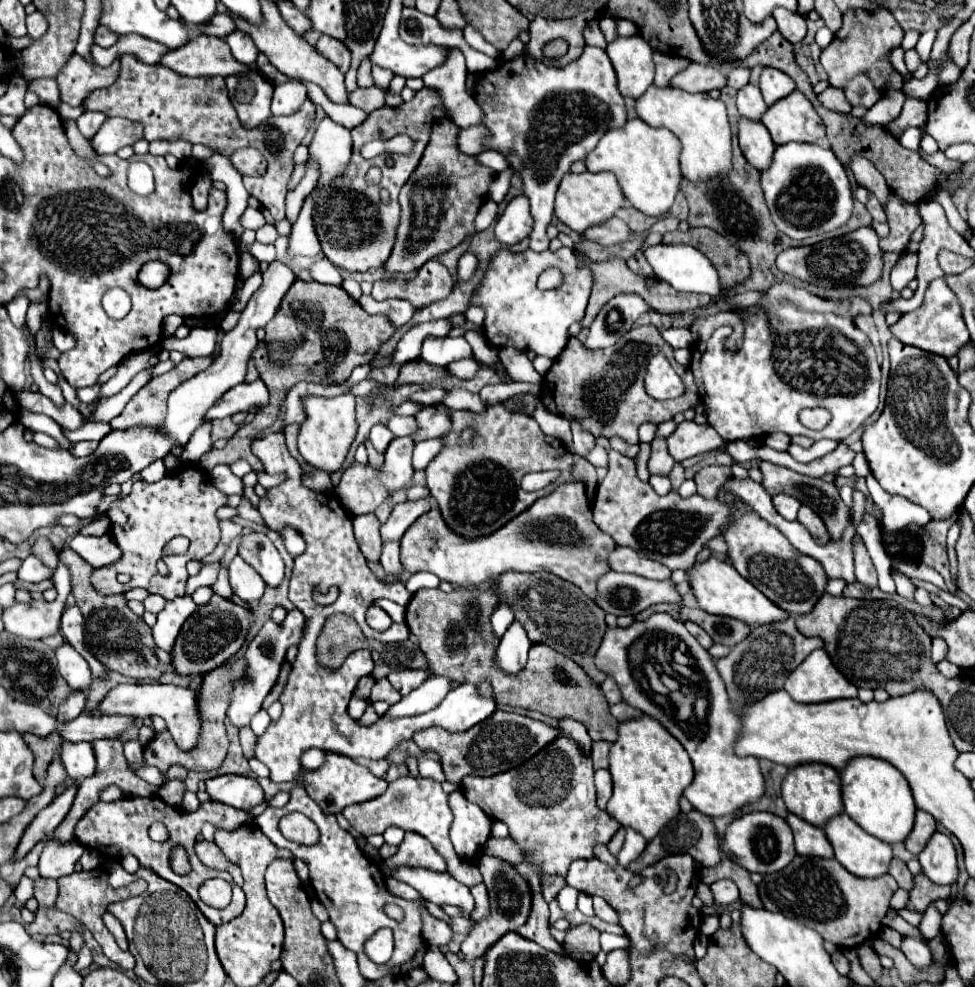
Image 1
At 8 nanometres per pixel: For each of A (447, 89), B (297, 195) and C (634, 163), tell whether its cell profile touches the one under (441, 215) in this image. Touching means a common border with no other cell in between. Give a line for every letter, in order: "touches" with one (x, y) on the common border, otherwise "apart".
A: touches (454, 122)
B: apart
C: apart

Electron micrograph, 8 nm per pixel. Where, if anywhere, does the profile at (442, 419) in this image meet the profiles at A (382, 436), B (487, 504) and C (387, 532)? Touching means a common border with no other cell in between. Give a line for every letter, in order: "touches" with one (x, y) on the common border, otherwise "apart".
A: apart
B: touches (451, 422)
C: apart

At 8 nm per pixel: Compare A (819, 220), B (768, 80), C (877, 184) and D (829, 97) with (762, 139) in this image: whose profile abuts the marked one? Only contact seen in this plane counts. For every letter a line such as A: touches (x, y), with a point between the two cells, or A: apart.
A: touches (771, 161)
B: apart
C: apart
D: apart

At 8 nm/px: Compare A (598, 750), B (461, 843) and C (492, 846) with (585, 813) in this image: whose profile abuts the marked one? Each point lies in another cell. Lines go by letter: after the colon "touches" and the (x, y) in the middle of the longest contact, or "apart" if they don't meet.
A: touches (592, 761)
B: touches (476, 804)
C: touches (515, 844)

